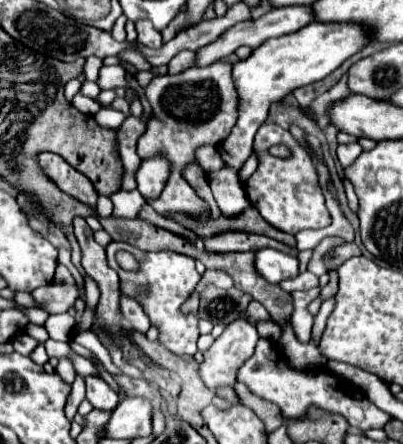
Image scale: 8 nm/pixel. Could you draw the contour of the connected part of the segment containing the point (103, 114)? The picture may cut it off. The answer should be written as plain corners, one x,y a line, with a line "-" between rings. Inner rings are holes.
101,107
99,113
95,115
95,121
97,121
97,125
101,125
101,127
119,127
119,125
125,121
125,115
123,115
121,111

